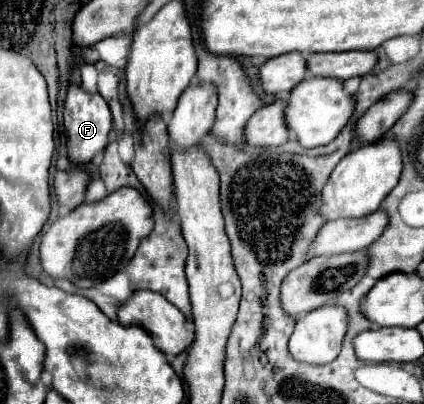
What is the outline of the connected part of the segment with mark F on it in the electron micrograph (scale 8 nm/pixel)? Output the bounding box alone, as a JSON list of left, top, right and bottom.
[63,85,113,165]

